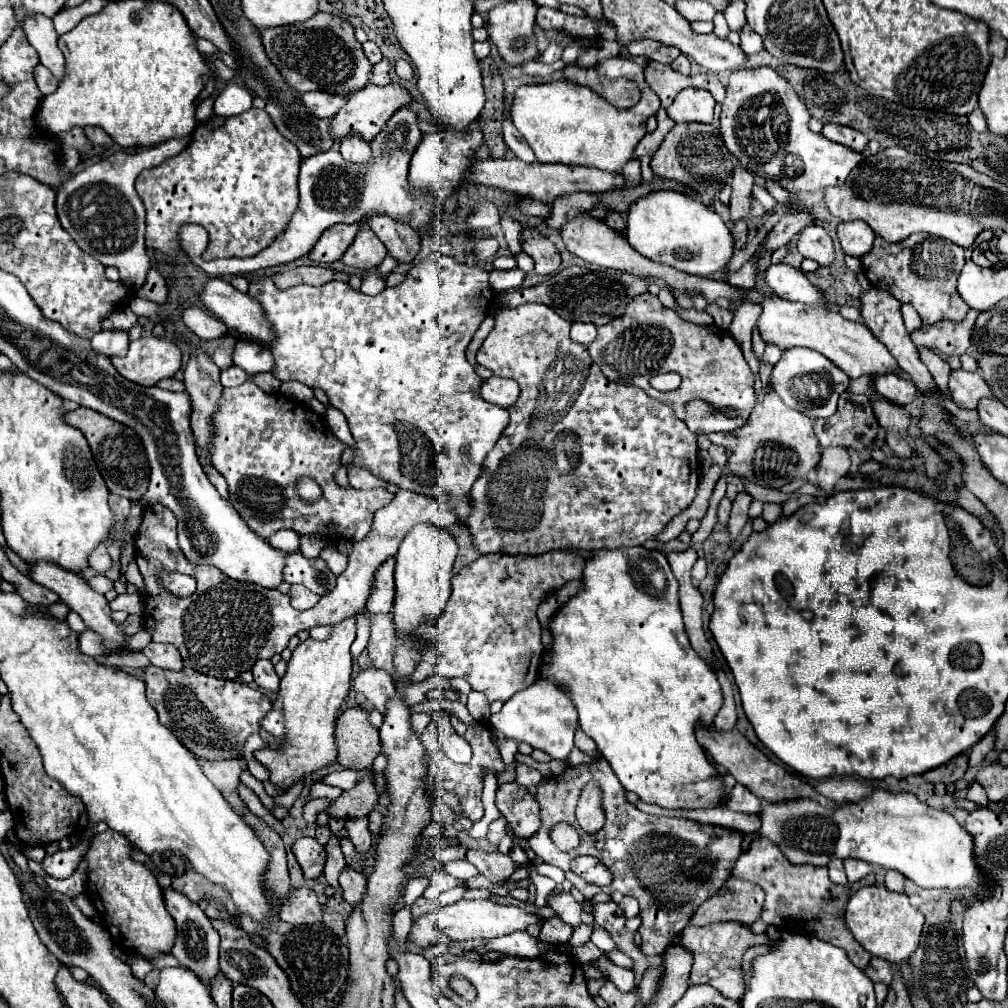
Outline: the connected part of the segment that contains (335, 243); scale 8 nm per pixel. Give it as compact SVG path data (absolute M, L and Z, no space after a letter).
M334 225L332 229L326 229L322 233L322 237L318 239L318 243L314 245L314 249L308 253L308 257L316 263L334 263L338 261L344 251L350 247L350 243L354 241L356 233L358 233L360 225Z

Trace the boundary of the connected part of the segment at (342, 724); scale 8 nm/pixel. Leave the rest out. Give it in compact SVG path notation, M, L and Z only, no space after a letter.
M354 705L342 711L342 715L338 717L338 763L346 769L372 773L372 763L380 753L380 739L378 729L370 725L368 715L368 709Z

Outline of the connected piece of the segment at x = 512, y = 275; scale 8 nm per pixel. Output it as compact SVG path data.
M518 267L510 269L510 271L490 271L490 285L496 293L504 293L512 287L518 287L524 281L524 271L520 271Z

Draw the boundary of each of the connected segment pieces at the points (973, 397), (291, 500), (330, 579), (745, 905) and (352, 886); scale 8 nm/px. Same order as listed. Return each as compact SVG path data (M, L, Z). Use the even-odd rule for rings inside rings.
M962 369L950 373L950 391L954 395L954 401L964 409L976 409L982 397L992 395L980 373L966 373Z
M250 379L238 387L222 389L222 397L218 401L218 411L212 415L212 449L210 459L212 465L224 475L228 483L230 503L234 509L246 519L246 523L260 535L270 537L280 529L292 529L298 535L314 535L320 533L328 541L360 541L366 537L366 533L372 527L374 513L388 505L394 495L386 489L372 489L372 491L358 491L358 489L342 489L334 483L334 473L340 467L340 455L348 447L342 443L324 423L324 419L314 413L312 409L304 409L308 403L294 401L282 393L264 393L258 389ZM298 477L310 477L314 479L322 495L316 503L304 503L296 493L296 481Z
M290 553L286 555L286 569L284 569L284 581L290 585L300 583L308 587L312 593L324 595L336 585L336 575L328 569L326 561L316 559L316 565L312 565L310 559L304 559L302 553ZM322 571L324 571L324 583L322 583Z
M732 877L716 895L712 895L704 905L698 907L698 911L690 919L690 925L704 927L718 921L754 923L762 913L762 905L762 887Z
M346 867L340 877L338 877L338 883L342 887L342 893L344 893L344 899L354 907L362 897L364 897L364 891L366 891L366 877L350 867Z

